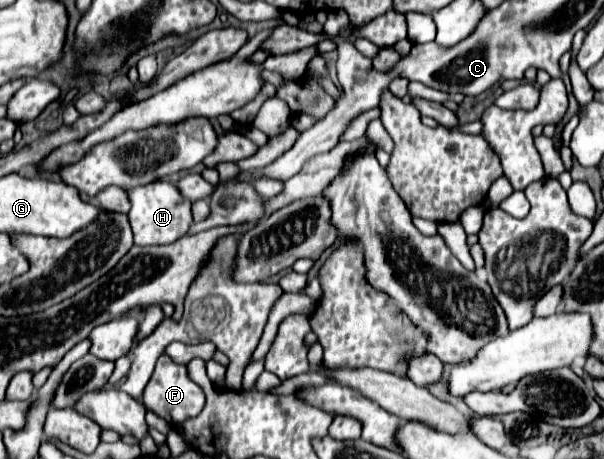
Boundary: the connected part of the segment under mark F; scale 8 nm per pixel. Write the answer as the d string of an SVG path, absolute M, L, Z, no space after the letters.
M162 354L158 358L154 374L152 374L152 378L150 378L150 382L144 390L144 396L142 396L144 406L154 410L166 422L182 422L190 416L198 416L200 410L204 408L204 400L206 400L204 392L196 382L190 380L188 368L180 366L180 364L174 364L166 354Z

